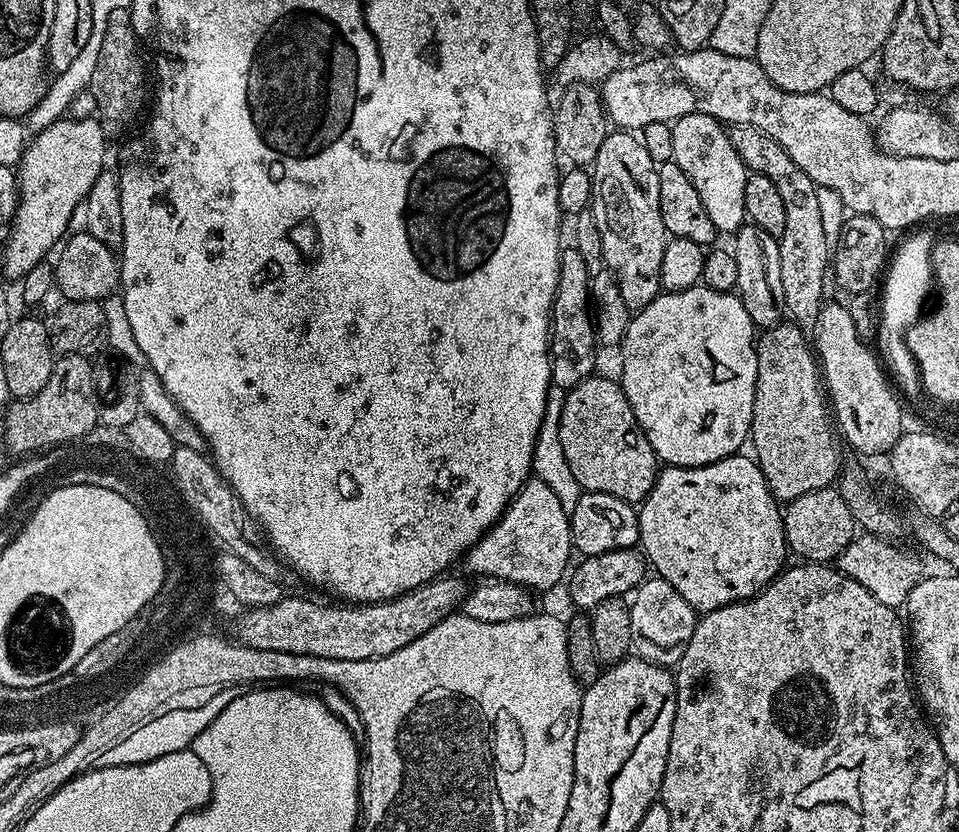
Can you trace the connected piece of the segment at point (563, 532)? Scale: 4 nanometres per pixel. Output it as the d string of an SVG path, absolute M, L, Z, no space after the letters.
M528 479L499 520L473 548L468 549L469 570L477 572L480 578L521 584L536 594L554 587L560 579L565 579L570 568L568 559L574 556L569 515L546 482Z

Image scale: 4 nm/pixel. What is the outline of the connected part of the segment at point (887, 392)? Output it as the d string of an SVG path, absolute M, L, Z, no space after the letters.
M825 303L816 319L814 335L816 335L816 340L814 336L814 352L818 357L819 367L822 369L822 380L826 385L827 395L830 397L830 408L834 413L839 435L843 439L845 436L848 439L847 447L858 452L861 457L876 456L879 452L891 453L893 446L900 441L902 429L905 427L904 420L900 417L900 404L896 401L897 393L877 353L858 338L858 330L854 330L854 318L850 318L847 307L843 303Z

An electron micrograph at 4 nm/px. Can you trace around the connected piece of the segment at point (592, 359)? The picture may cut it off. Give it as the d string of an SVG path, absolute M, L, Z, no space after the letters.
M568 246L560 253L558 286L552 299L550 317L550 359L552 361L552 384L562 389L570 389L586 377L593 375L596 364L596 325L594 312L590 307L590 275L586 259L574 246Z

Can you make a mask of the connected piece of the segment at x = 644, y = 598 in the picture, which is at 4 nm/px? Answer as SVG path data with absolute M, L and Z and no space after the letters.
M659 578L645 579L635 589L630 600L630 622L635 651L652 664L679 664L690 642L690 634L694 634L696 629L697 619L698 613L690 607L686 598L682 598L682 594L678 594L678 590L674 590L674 586L670 586L670 582Z

